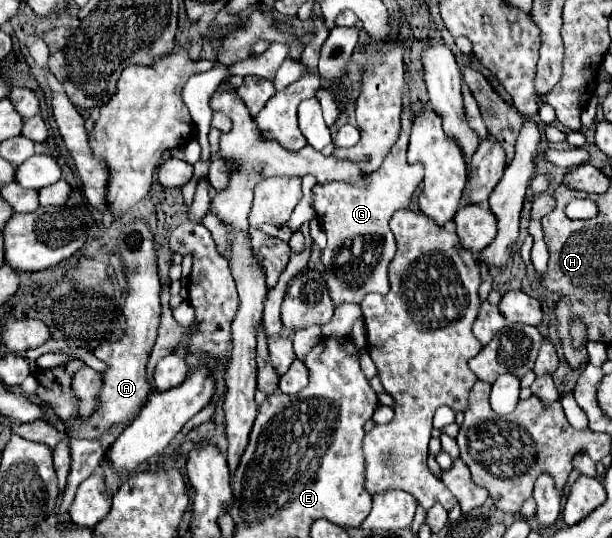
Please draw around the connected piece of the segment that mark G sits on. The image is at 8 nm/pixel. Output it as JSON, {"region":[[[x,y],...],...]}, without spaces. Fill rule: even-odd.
{"region":[[[404,107],[402,131],[376,173],[370,173],[362,183],[328,183],[314,187],[314,209],[328,235],[328,245],[322,251],[324,279],[330,297],[336,305],[360,303],[368,293],[388,293],[388,263],[396,253],[396,239],[390,231],[394,211],[410,205],[410,199],[422,183],[424,171],[420,163],[408,165],[406,149],[414,113]]]}

